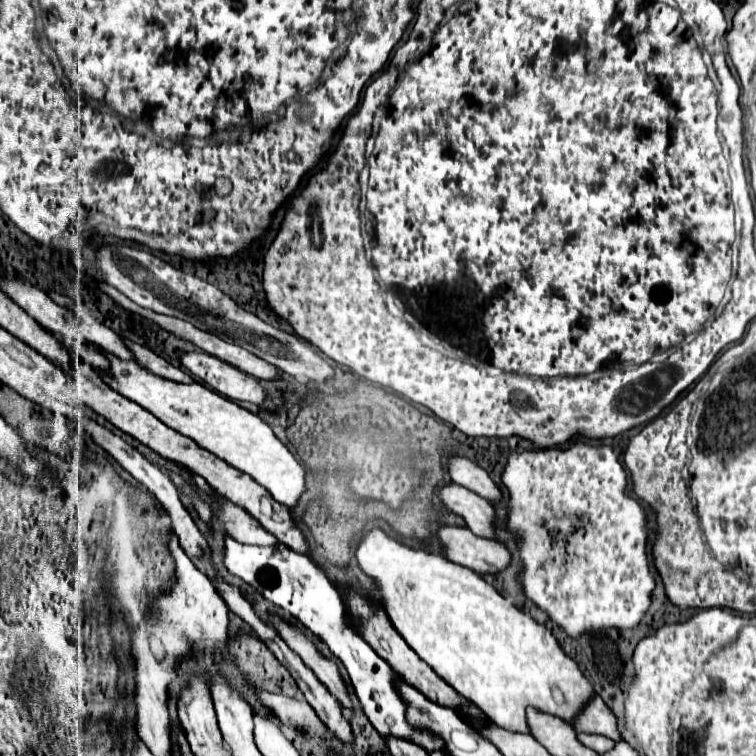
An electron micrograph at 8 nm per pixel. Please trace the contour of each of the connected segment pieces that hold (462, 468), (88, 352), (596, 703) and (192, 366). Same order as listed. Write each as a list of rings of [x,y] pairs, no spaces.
[[[459,454],[449,456],[447,470],[449,470],[449,476],[453,482],[477,492],[485,500],[501,498],[501,492],[495,486],[495,482],[489,478],[489,474],[483,468],[479,468],[473,460],[469,460],[467,456],[459,456]]]
[[[83,346],[83,352],[81,352],[81,358],[87,362],[87,364],[91,364],[95,370],[99,370],[99,372],[105,372],[105,374],[109,374],[109,360],[99,352],[99,350],[95,350],[95,348],[91,348],[91,346]]]
[[[591,696],[589,702],[585,702],[585,706],[573,718],[573,730],[589,732],[589,734],[603,734],[607,738],[619,740],[615,716],[599,696]]]
[[[187,352],[181,354],[181,362],[193,376],[197,376],[209,388],[231,400],[263,406],[263,402],[269,398],[267,390],[253,376],[211,354]]]

